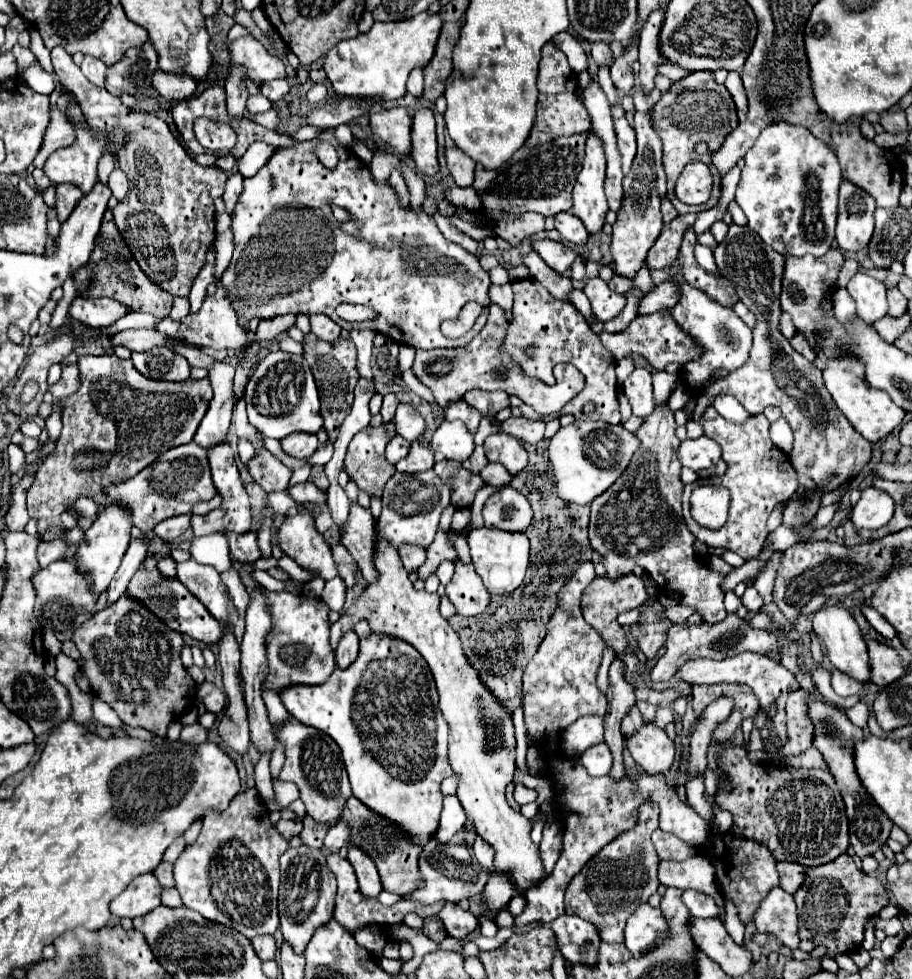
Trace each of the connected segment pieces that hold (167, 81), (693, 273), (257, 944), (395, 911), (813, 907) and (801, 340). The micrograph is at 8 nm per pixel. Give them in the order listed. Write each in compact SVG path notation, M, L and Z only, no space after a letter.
M158 69L152 77L152 85L156 93L168 101L190 99L198 89L198 85L194 83L194 79L190 79L190 75L162 75L162 71Z
M688 227L684 231L684 239L682 239L682 247L680 247L680 259L684 265L684 277L690 285L694 285L696 289L708 293L714 301L718 301L720 305L726 305L732 309L732 305L738 301L738 295L734 291L734 287L720 275L720 273L708 273L702 267L698 267L696 259L694 259L694 245L696 245L696 233L692 227Z
M262 935L262 937L254 937L252 939L252 947L256 951L256 955L262 961L270 961L276 957L276 941L270 935Z
M330 855L328 857L328 867L330 871L336 875L338 879L338 895L336 895L336 909L334 909L334 919L350 933L354 933L360 927L366 925L396 925L402 923L406 913L418 913L420 917L432 917L442 909L442 901L440 903L432 903L432 905L424 905L420 901L412 901L412 899L400 899L396 905L392 907L384 907L378 899L368 899L360 893L358 889L358 881L354 875L354 869L350 865L348 859L342 859L340 855Z
M848 853L838 859L808 869L806 883L794 895L800 919L800 939L812 939L816 945L828 947L828 957L854 951L862 945L864 923L868 917L880 913L888 903L884 885L866 873L862 873Z
M796 333L796 335L794 335L794 339L790 339L790 345L792 345L800 355L804 355L808 361L814 361L814 359L816 359L816 353L812 351L812 347L810 347L810 343L806 341L806 337L804 337L804 335Z

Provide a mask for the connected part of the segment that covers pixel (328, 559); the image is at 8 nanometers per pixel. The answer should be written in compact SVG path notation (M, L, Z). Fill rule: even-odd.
M300 509L296 515L288 516L279 529L280 547L284 554L292 557L302 569L312 571L324 581L338 575L332 551L314 531L312 515L306 509Z

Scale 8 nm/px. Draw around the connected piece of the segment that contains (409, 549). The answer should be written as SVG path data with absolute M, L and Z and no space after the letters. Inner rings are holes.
M404 545L400 551L400 559L408 572L417 572L426 560L426 549L420 545Z

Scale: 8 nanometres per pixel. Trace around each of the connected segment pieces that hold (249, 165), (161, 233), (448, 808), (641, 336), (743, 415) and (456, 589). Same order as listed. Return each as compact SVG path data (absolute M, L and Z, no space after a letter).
M262 141L252 143L250 149L244 153L244 157L238 161L238 171L244 177L256 175L262 169L262 165L272 157L272 153L274 153L274 149L268 143L262 143Z
M60 47L52 49L52 65L54 65L54 71L60 77L60 81L76 95L76 99L82 107L82 113L92 129L94 127L100 131L122 129L126 133L124 145L116 151L116 157L118 157L118 167L124 169L130 179L130 191L128 191L126 199L122 199L114 207L114 221L116 221L122 237L126 239L134 259L138 261L140 269L170 295L188 297L192 281L204 267L206 253L214 241L214 215L216 215L214 201L218 197L222 197L228 173L224 173L218 167L202 167L196 161L192 161L192 157L176 141L176 137L172 135L172 131L168 129L164 119L150 115L146 111L134 111L134 109L126 107L124 103L120 103L120 99L110 95L106 89L92 85L64 49L60 49Z
M444 797L444 809L442 809L442 817L440 817L440 827L436 831L436 841L438 843L448 843L454 833L458 833L466 823L466 815L462 811L462 805L458 803L458 797Z
M660 311L660 313L654 313L654 315L638 315L628 325L626 331L616 333L616 335L602 333L600 341L616 359L626 357L628 353L638 353L656 369L664 369L668 363L684 365L688 361L698 359L704 353L704 349L694 339L690 339L690 335L686 331L682 331L682 327L672 319L670 311L664 311L664 313Z
M716 395L712 401L712 407L730 421L746 421L750 417L750 413L732 397L732 395Z
M454 561L454 565L454 579L446 587L446 597L452 601L458 615L470 617L482 613L490 605L490 593L480 575L474 571L472 563Z

